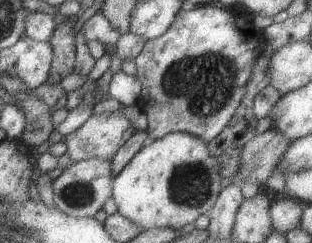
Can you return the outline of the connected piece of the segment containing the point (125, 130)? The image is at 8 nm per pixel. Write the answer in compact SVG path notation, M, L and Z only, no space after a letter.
M121 110L92 114L84 124L65 136L73 163L92 158L109 159L136 130Z

